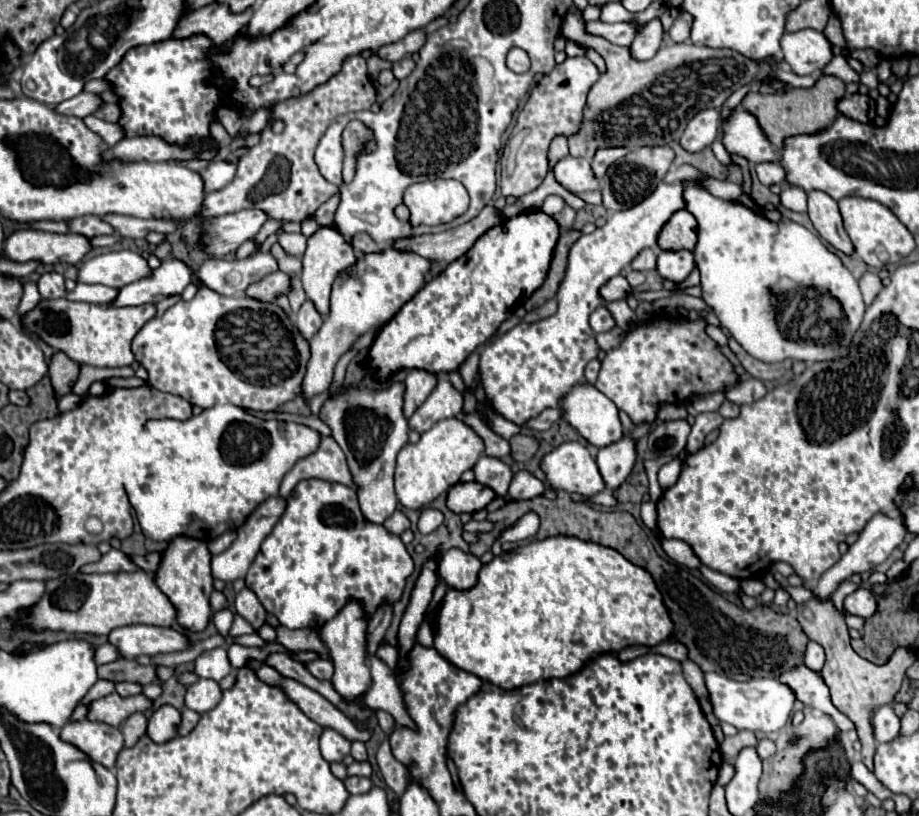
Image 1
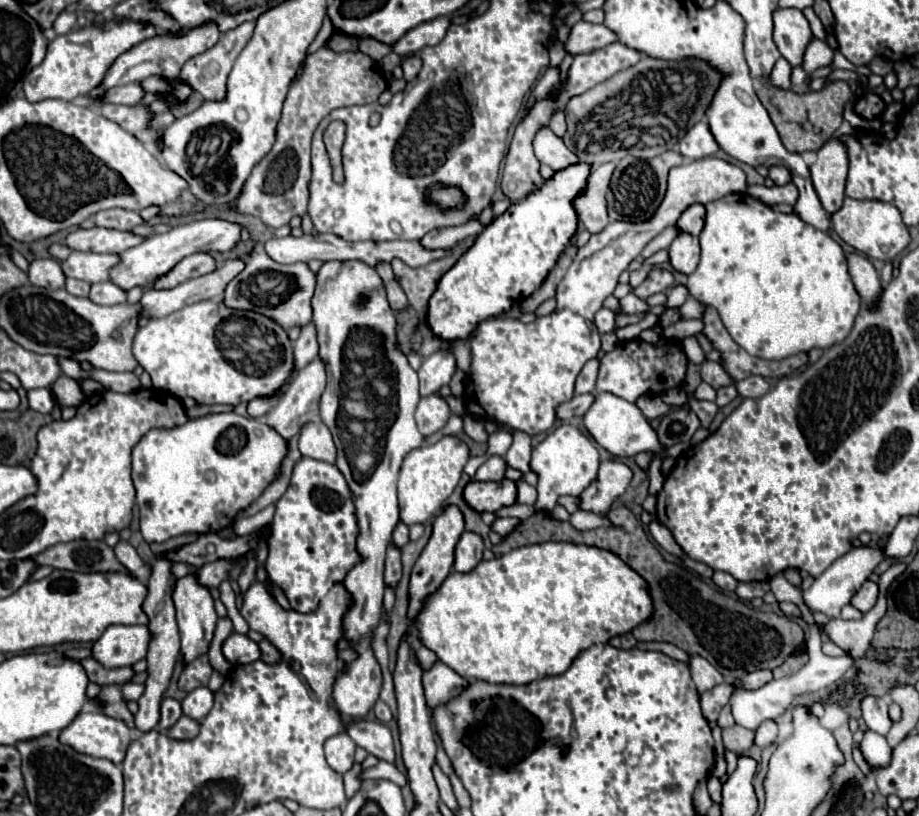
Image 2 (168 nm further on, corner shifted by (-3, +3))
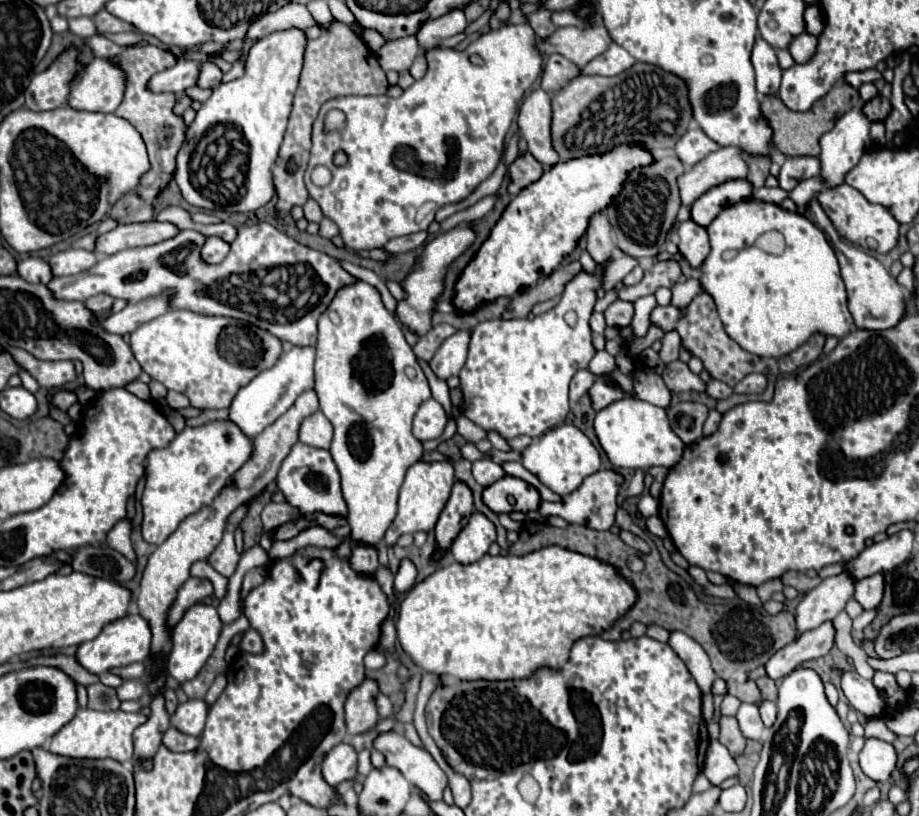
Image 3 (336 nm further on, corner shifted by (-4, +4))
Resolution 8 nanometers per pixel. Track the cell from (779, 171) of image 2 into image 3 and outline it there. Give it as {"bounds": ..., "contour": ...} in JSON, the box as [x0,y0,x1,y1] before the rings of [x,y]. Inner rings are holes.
{"bounds":[778,156,820,190],"contour":[[[798,156],[798,158],[786,158],[786,162],[780,168],[778,180],[780,188],[792,190],[800,180],[816,178],[820,174],[820,160],[814,156]]]}

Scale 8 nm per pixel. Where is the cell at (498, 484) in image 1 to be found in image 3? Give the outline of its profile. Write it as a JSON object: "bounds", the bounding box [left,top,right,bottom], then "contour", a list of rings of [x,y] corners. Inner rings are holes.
{"bounds":[472,460,504,486],"contour":[[[476,460],[472,464],[472,472],[474,472],[474,478],[480,486],[490,486],[492,482],[504,478],[504,470],[500,464],[496,464],[494,460]]]}

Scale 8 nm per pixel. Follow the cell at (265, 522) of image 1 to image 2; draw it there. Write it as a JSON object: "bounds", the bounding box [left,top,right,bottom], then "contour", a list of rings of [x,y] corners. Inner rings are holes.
{"bounds":[197,559,233,589],"contour":[[[217,559],[215,563],[207,563],[199,569],[199,575],[197,575],[197,581],[199,585],[211,589],[211,587],[217,587],[223,579],[227,579],[229,571],[231,571],[233,563],[231,561],[225,561],[225,559]]]}

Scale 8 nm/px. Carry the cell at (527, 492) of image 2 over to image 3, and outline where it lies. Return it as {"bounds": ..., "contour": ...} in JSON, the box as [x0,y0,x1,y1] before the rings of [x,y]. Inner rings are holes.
{"bounds":[538,470,624,530],"contour":[[[598,470],[594,474],[590,474],[582,484],[580,488],[576,488],[572,494],[568,496],[562,496],[560,502],[544,502],[540,504],[538,512],[540,516],[544,518],[550,518],[550,516],[560,516],[564,518],[566,522],[570,524],[580,524],[580,526],[588,526],[588,528],[594,528],[594,530],[608,530],[612,524],[614,524],[614,514],[618,510],[616,506],[616,496],[618,496],[618,488],[622,486],[624,482],[624,476],[614,472],[614,470]]]}

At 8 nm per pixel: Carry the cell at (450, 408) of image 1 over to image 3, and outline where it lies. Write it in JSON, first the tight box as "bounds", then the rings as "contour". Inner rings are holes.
{"bounds":[414,398,448,442],"contour":[[[430,398],[420,404],[420,408],[414,416],[414,436],[420,442],[436,440],[442,436],[446,422],[448,422],[446,410],[442,408],[442,404],[438,400]]]}

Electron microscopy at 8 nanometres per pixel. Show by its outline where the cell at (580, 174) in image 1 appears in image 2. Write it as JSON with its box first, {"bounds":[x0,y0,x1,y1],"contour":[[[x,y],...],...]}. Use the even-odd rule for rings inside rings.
{"bounds":[533,127,577,171],"contour":[[[541,127],[535,133],[533,149],[535,149],[535,157],[539,159],[539,163],[549,165],[553,171],[565,169],[577,163],[577,157],[573,157],[573,153],[565,149],[565,143],[561,141],[561,137],[557,137],[549,127]]]}

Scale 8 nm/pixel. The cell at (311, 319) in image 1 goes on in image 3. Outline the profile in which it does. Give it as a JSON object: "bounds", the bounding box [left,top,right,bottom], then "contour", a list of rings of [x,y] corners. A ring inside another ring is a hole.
{"bounds":[230,346,314,438],"contour":[[[294,346],[290,352],[282,354],[280,360],[270,368],[258,374],[248,386],[240,388],[232,406],[230,406],[230,420],[236,422],[242,432],[250,438],[260,434],[268,424],[272,424],[280,414],[284,414],[296,400],[296,396],[314,386],[314,346],[298,348]]]}

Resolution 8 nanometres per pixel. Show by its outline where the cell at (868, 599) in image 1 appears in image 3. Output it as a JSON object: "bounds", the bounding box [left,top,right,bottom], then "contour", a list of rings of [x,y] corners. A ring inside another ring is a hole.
{"bounds":[854,574,884,610],"contour":[[[874,574],[856,582],[854,600],[858,600],[864,610],[870,610],[880,604],[882,592],[884,592],[884,578],[882,574]]]}

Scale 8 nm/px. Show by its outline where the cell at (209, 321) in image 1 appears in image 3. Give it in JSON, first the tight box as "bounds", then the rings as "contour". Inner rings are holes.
{"bounds":[130,308,282,410],"contour":[[[178,308],[134,330],[130,348],[152,380],[162,382],[168,390],[186,394],[192,406],[202,410],[228,408],[238,388],[244,388],[258,372],[272,368],[282,354],[282,342],[274,334],[244,320],[206,316]]]}

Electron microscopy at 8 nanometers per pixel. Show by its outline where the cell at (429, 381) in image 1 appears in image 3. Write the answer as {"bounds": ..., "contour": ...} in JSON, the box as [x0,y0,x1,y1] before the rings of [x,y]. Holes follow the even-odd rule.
{"bounds":[428,332,468,380],"contour":[[[458,332],[454,336],[450,336],[434,354],[434,358],[428,362],[432,372],[440,378],[440,380],[448,380],[450,376],[456,376],[464,362],[466,362],[466,352],[468,352],[468,332]]]}

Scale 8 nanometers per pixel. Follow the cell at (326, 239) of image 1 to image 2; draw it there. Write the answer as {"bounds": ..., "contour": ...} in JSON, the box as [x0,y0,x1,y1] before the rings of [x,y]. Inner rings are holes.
{"bounds":[313,261,423,719],"contour":[[[327,261],[317,273],[317,293],[313,297],[313,325],[317,329],[319,341],[319,359],[325,363],[327,371],[327,387],[321,397],[321,419],[329,427],[335,447],[339,451],[339,459],[335,461],[337,469],[343,473],[353,497],[355,497],[355,515],[357,515],[357,553],[361,563],[357,563],[347,577],[343,579],[345,587],[353,595],[353,607],[347,611],[343,629],[345,637],[353,643],[359,659],[349,663],[345,671],[337,677],[333,687],[333,699],[341,711],[351,719],[365,719],[381,691],[381,667],[371,651],[373,629],[379,623],[379,613],[383,605],[383,563],[385,549],[391,541],[393,529],[399,523],[399,505],[397,505],[397,475],[405,455],[413,449],[423,447],[423,435],[417,431],[413,413],[421,399],[419,395],[419,377],[417,371],[411,369],[407,357],[397,347],[397,321],[393,309],[389,307],[385,285],[375,269],[369,265],[361,265],[361,261]]]}

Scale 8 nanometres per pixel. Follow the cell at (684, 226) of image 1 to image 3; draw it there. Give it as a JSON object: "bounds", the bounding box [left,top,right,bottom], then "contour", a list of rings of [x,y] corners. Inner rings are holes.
{"bounds":[692,180,752,228],"contour":[[[730,180],[726,184],[720,184],[718,188],[712,188],[710,192],[702,194],[692,204],[692,220],[698,226],[706,228],[722,208],[746,200],[750,196],[752,196],[752,186],[748,184],[748,180]]]}

